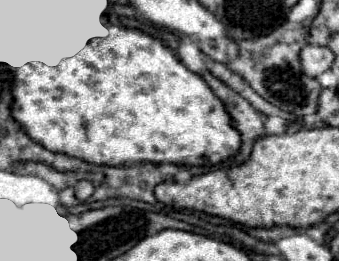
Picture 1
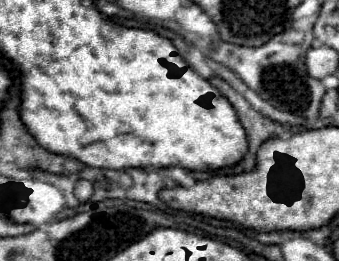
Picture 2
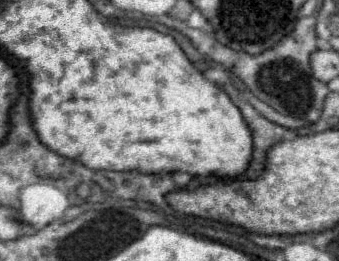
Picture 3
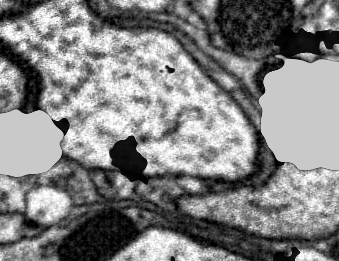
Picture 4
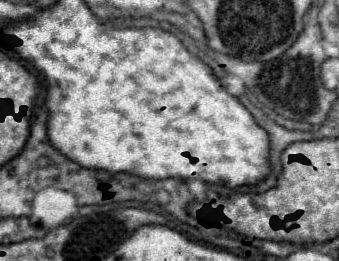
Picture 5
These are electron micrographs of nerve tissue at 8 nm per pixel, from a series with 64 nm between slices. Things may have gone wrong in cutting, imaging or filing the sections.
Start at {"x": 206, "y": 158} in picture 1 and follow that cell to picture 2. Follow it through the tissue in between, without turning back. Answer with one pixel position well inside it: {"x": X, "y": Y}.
{"x": 115, "y": 97}

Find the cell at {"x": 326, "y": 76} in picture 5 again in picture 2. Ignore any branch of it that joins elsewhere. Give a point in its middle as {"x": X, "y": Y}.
{"x": 320, "y": 62}

